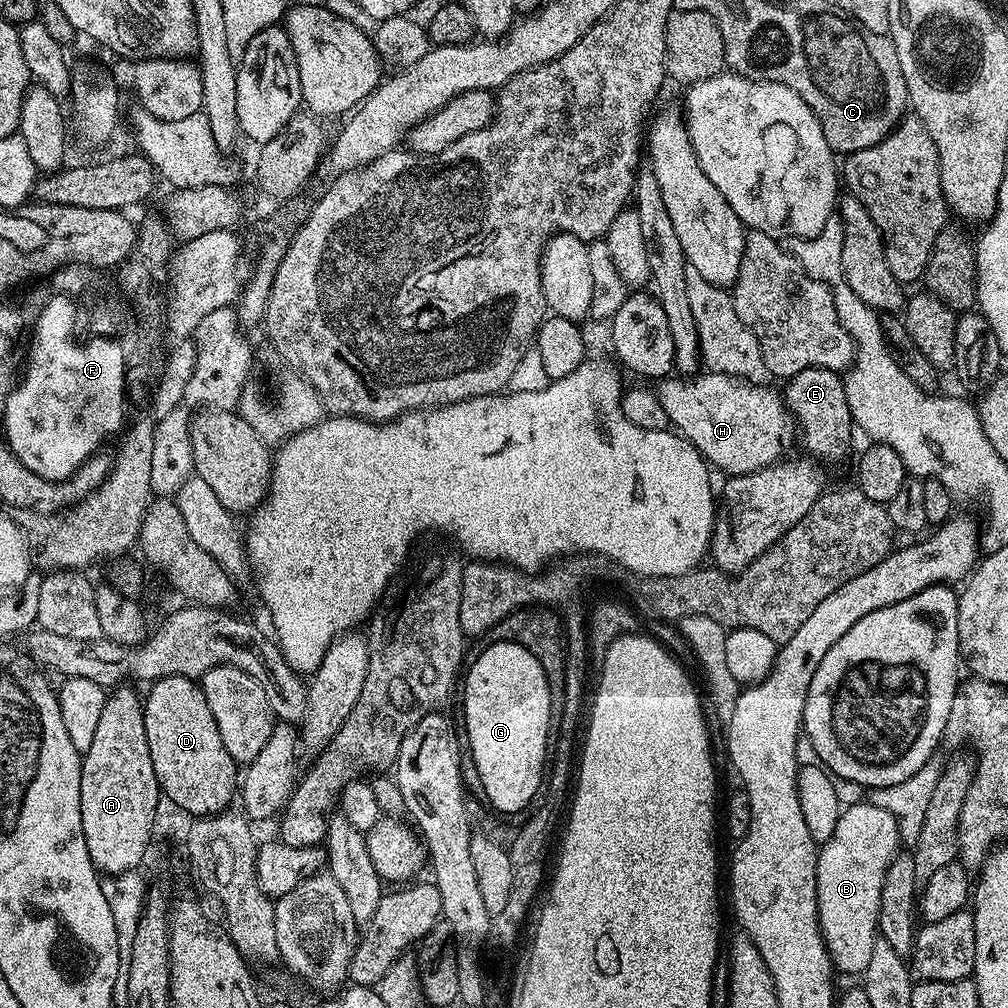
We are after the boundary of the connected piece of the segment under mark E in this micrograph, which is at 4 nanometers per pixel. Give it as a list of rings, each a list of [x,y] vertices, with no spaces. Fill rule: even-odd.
[[[807,368],[785,384],[788,385],[782,388],[784,402],[788,405],[789,413],[795,419],[796,416],[800,419],[804,448],[809,452],[805,453],[817,461],[842,459],[852,444],[854,425],[841,373],[830,368]]]

